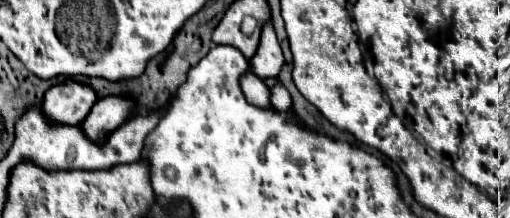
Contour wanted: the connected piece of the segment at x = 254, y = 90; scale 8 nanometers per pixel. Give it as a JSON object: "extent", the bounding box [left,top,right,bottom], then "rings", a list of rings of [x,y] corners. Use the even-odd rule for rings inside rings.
{"extent":[240,72,272,110],"rings":[[[246,72],[240,78],[240,88],[250,104],[256,104],[264,110],[272,110],[270,88],[256,74]]]}

